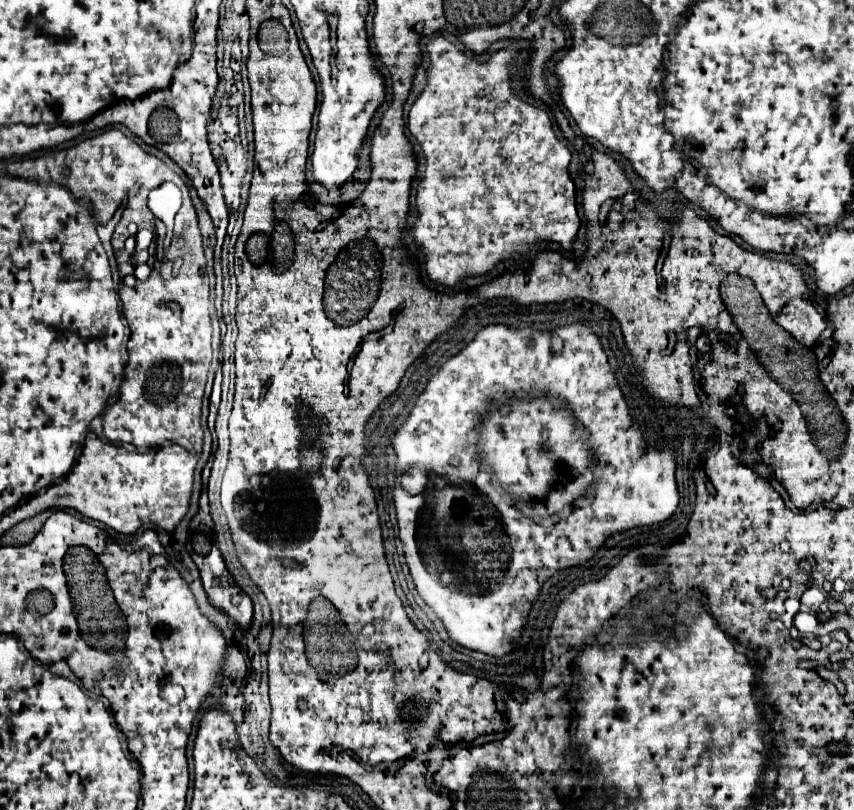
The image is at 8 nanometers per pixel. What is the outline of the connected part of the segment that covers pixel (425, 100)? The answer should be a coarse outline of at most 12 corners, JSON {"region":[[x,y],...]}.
{"region":[[434,36],[412,236],[454,286],[580,228],[572,154]]}

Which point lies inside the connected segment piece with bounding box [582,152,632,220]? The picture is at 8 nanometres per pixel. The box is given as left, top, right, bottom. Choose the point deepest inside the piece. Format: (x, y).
(607, 181)

